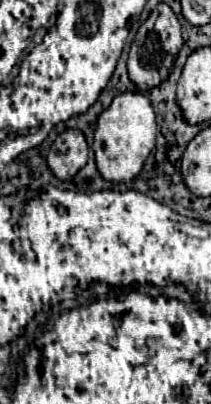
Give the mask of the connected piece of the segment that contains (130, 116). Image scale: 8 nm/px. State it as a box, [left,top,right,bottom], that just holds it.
[93,91,157,183]

